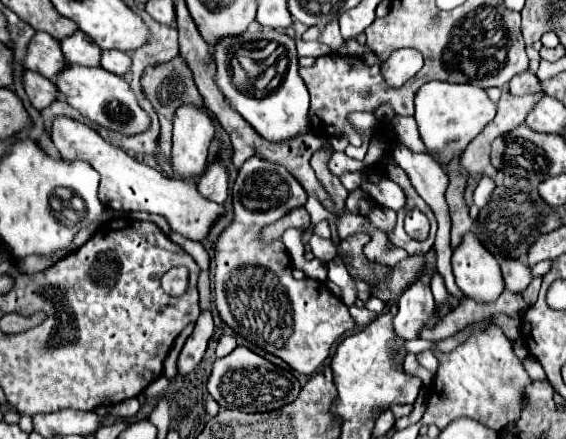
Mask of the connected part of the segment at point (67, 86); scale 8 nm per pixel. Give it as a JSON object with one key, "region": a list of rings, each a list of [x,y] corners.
{"region":[[[66,65],[56,77],[54,85],[58,91],[68,99],[68,103],[78,109],[88,119],[112,129],[122,131],[126,135],[136,135],[140,131],[146,131],[150,125],[148,115],[140,109],[136,103],[136,97],[128,83],[110,71],[104,71],[102,67],[82,67],[82,65]]]}

